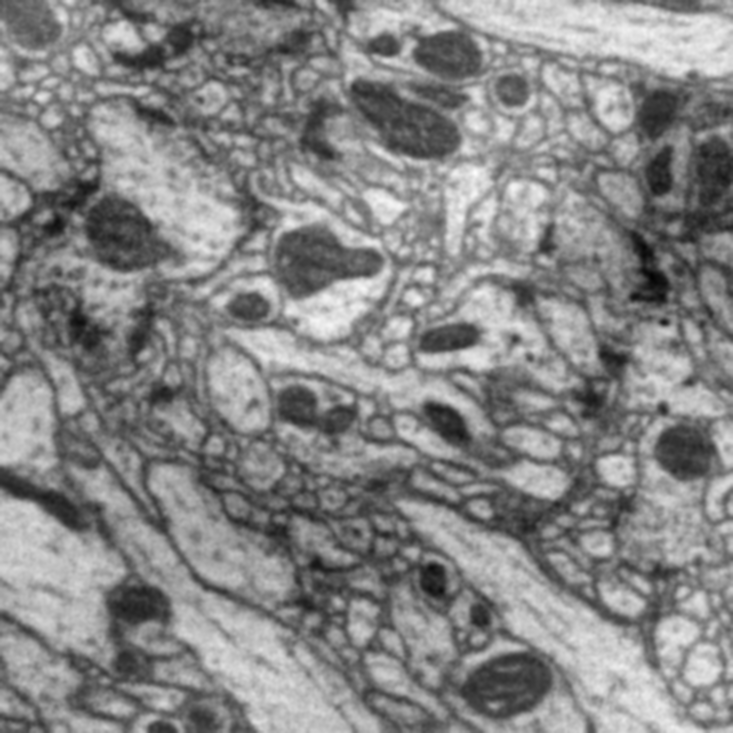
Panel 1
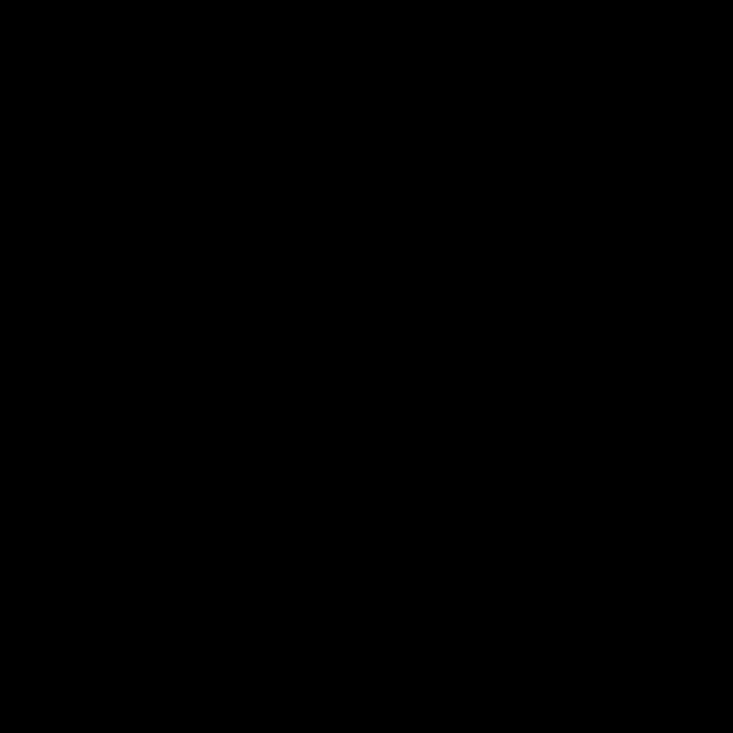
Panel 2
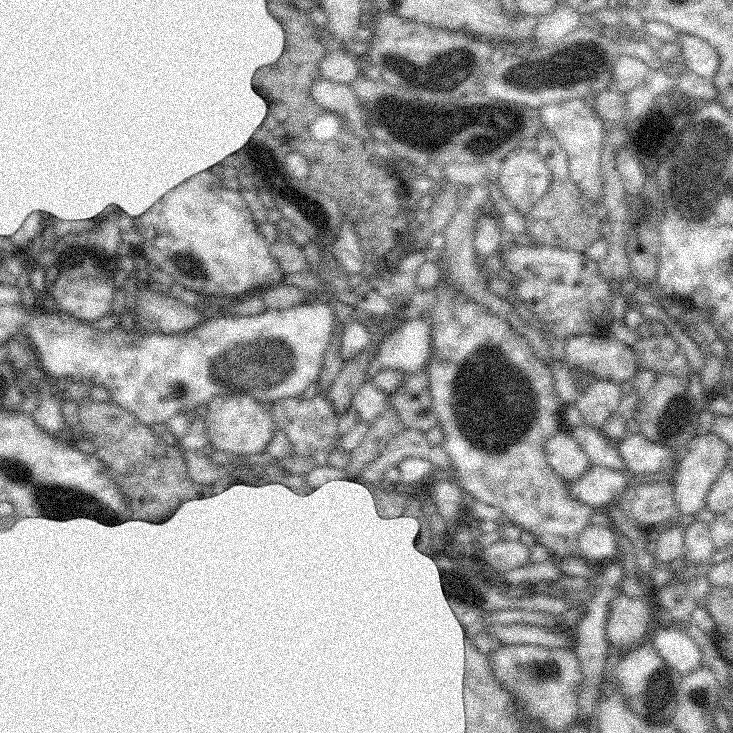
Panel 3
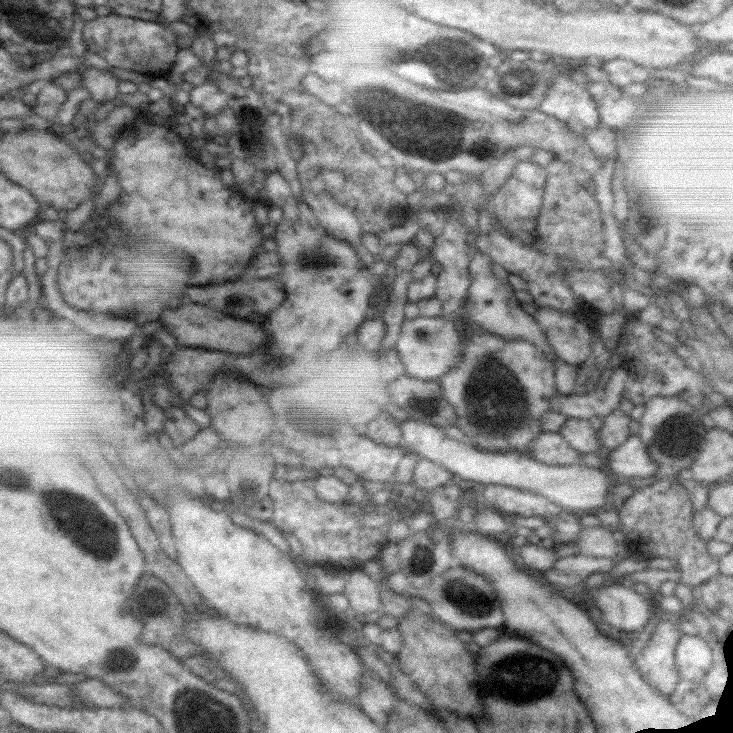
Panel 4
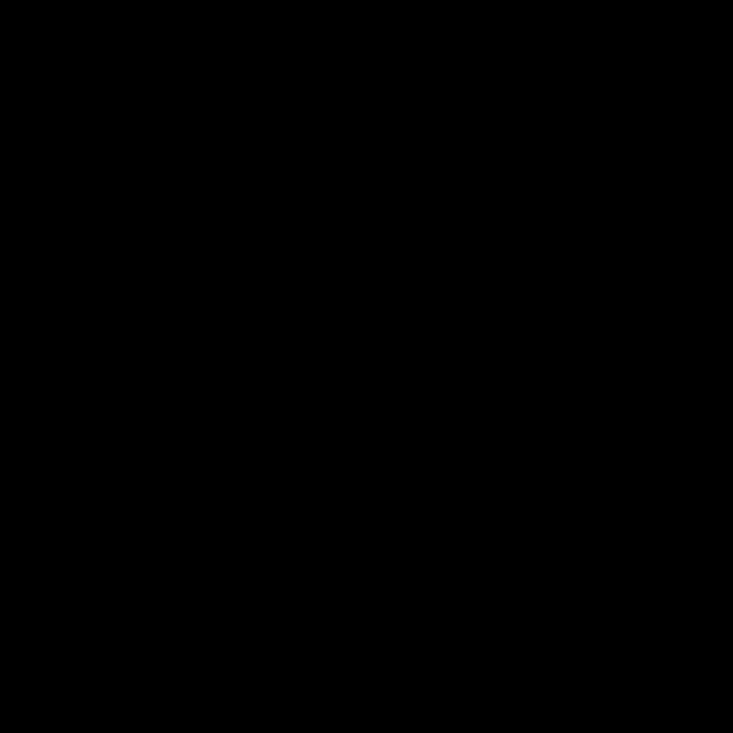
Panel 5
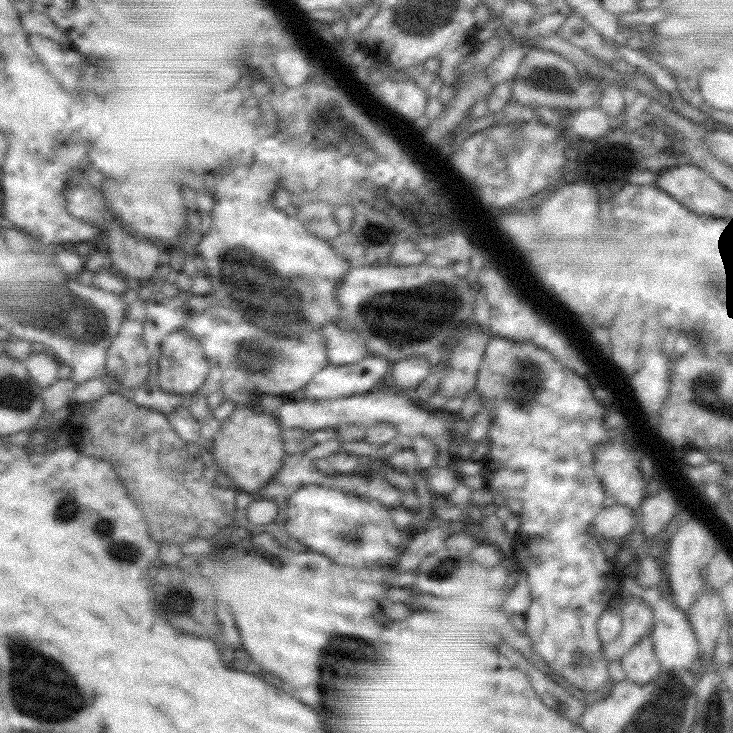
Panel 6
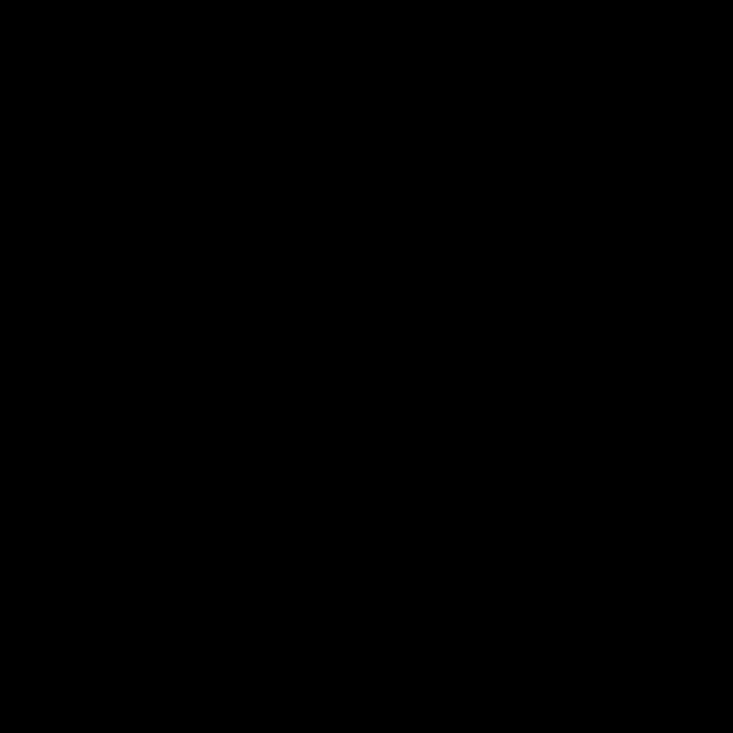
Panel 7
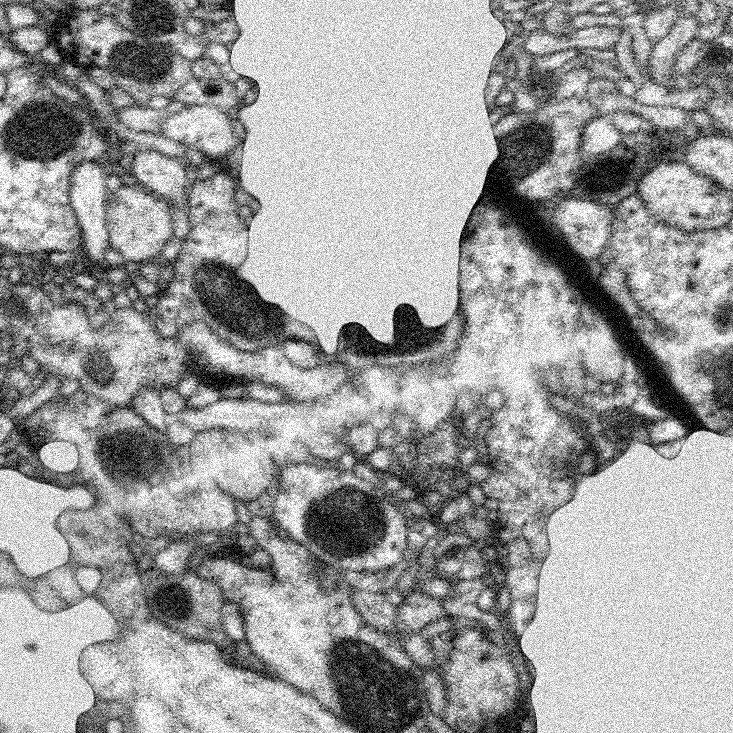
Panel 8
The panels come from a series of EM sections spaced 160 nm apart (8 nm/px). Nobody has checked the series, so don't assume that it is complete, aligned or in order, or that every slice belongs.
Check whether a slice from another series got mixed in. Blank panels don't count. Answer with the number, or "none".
none

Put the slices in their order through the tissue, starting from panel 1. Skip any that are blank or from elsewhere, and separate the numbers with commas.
1, 4, 3, 6, 8

